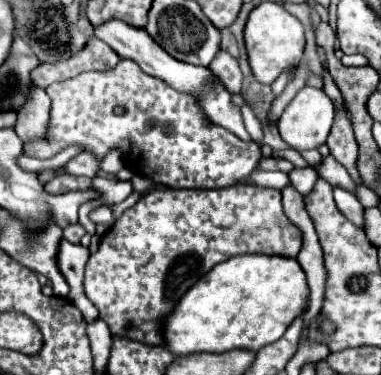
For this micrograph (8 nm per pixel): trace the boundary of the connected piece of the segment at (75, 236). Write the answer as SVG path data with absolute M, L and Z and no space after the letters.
M74 223L74 225L68 225L64 229L64 239L70 241L70 243L80 243L82 235L86 235L86 229L80 225L80 223Z

